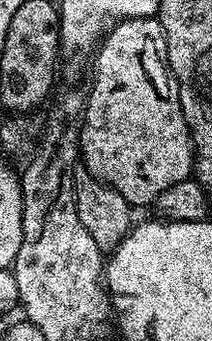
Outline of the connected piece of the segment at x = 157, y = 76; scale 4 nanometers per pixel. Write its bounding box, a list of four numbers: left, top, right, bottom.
[79,16,195,206]

